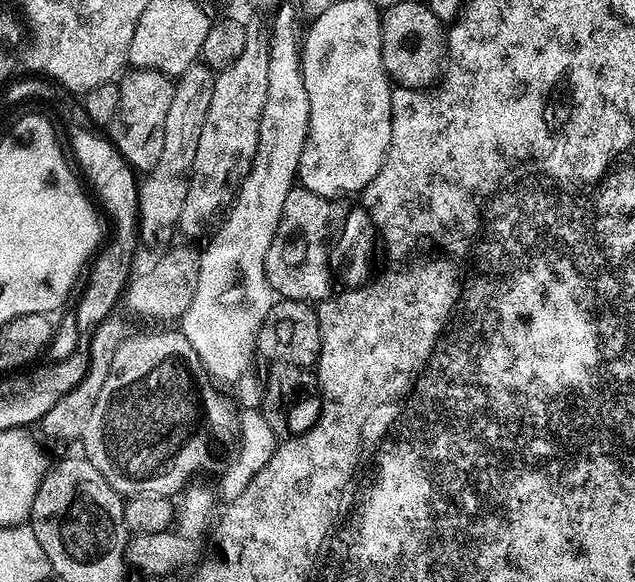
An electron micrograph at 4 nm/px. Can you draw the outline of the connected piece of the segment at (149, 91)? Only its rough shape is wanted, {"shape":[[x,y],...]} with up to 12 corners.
{"shape":[[119,78],[110,140],[137,171],[162,159],[173,80]]}

